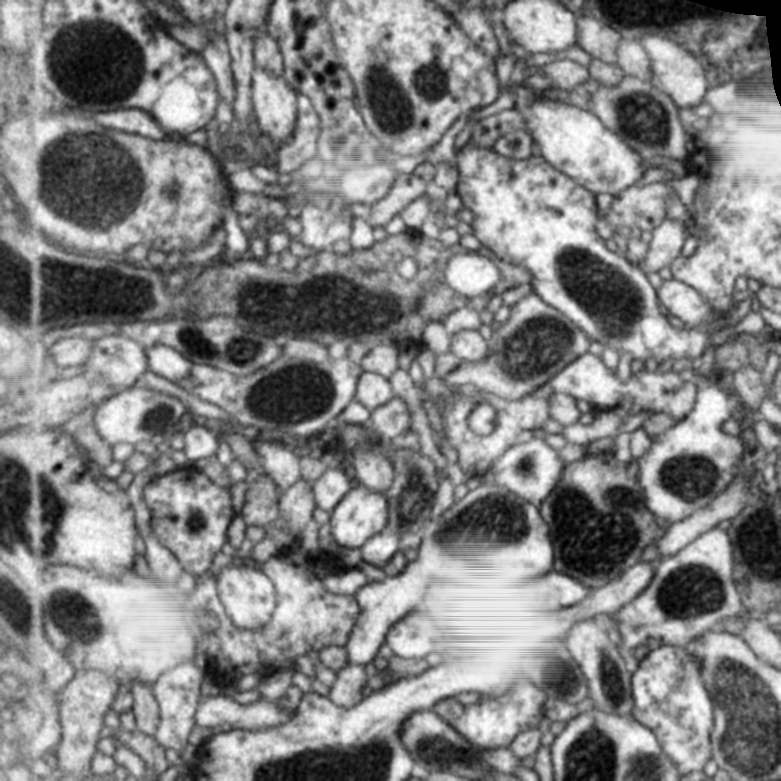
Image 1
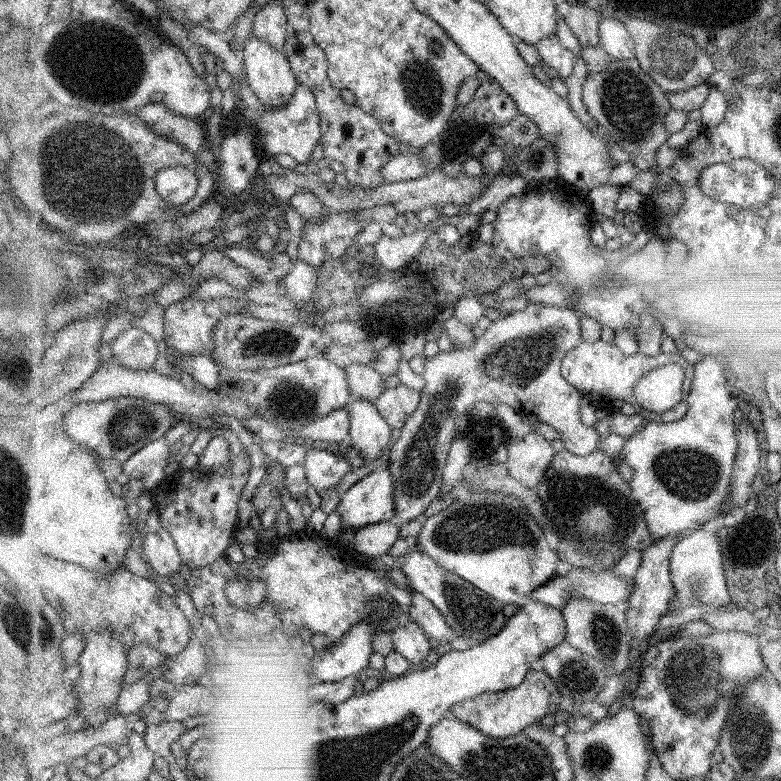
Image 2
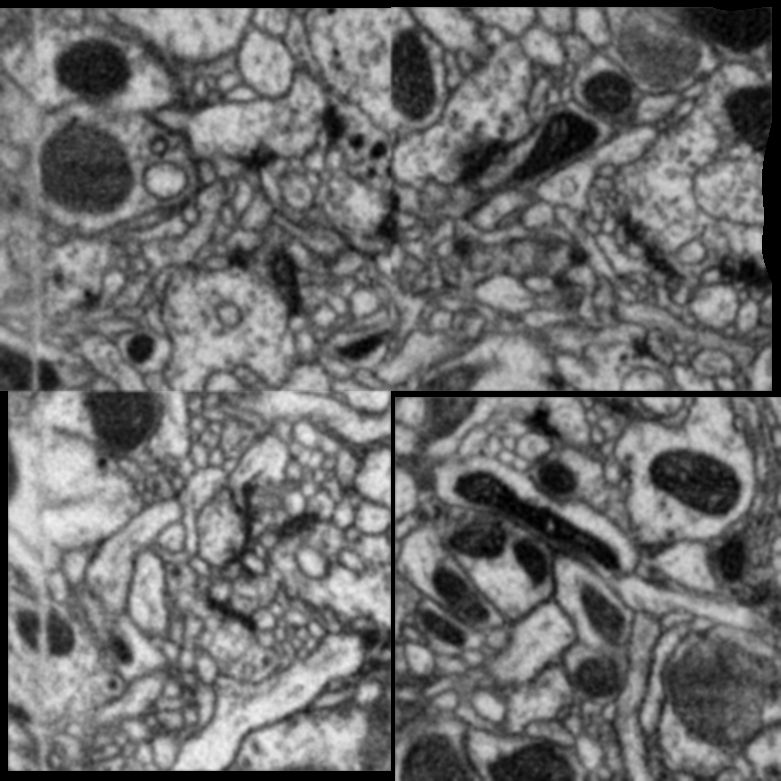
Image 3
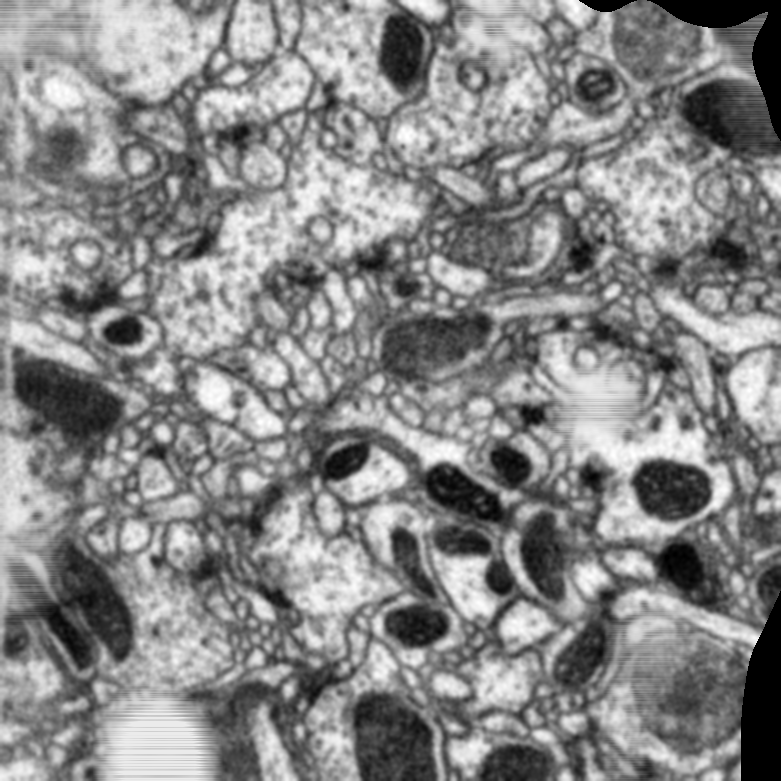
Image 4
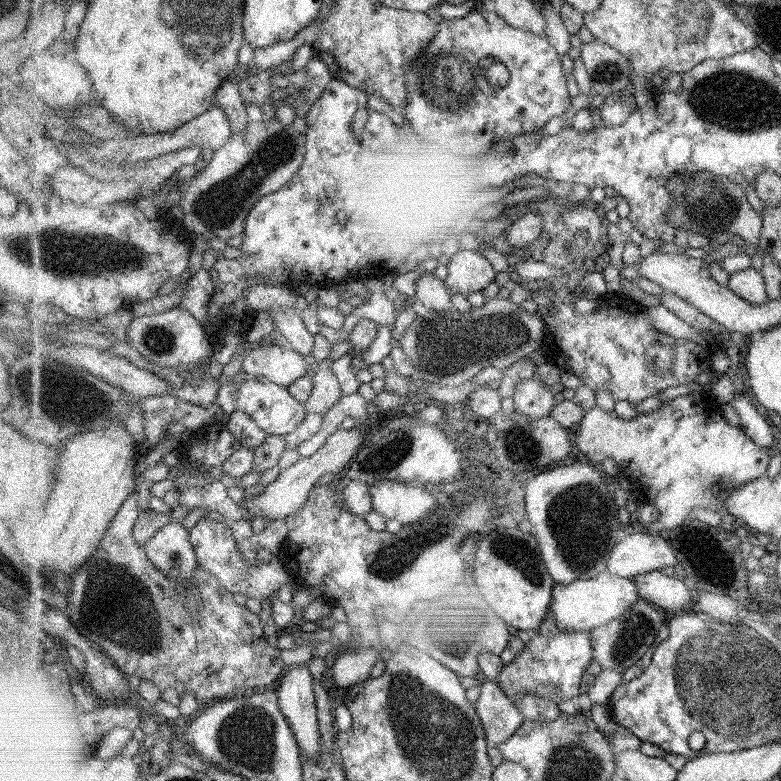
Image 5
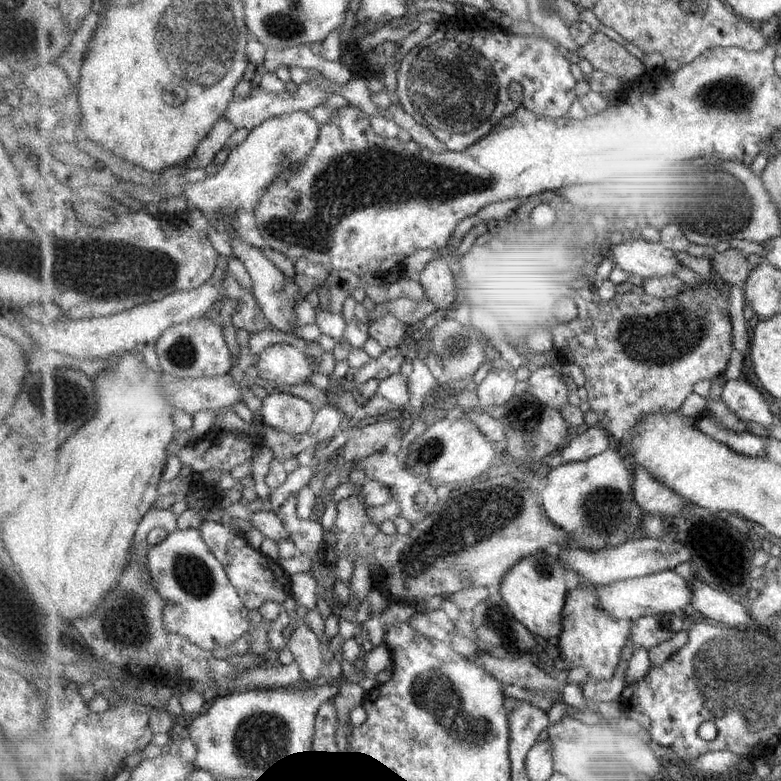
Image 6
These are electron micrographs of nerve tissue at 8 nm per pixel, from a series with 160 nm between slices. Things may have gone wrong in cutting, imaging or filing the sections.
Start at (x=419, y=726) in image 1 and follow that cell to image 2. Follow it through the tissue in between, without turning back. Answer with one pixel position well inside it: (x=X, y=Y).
(x=516, y=767)

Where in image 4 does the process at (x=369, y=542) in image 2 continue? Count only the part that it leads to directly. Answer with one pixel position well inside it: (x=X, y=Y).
(x=331, y=513)

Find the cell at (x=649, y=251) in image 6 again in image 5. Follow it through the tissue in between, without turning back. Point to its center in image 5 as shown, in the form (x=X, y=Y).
(x=690, y=279)

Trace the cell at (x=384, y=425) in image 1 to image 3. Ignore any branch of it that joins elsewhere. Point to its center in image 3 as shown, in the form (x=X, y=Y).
(x=411, y=410)

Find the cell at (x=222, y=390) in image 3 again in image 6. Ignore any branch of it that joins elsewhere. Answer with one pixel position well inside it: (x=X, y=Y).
(x=285, y=412)

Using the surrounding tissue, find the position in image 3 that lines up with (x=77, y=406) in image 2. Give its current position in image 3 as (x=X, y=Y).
(x=85, y=396)

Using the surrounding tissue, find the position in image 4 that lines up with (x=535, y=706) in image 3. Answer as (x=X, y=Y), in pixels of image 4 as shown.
(x=494, y=704)

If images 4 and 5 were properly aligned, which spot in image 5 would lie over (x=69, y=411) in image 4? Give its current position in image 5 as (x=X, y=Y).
(x=97, y=421)

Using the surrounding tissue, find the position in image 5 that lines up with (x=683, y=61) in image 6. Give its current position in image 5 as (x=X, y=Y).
(x=676, y=61)

